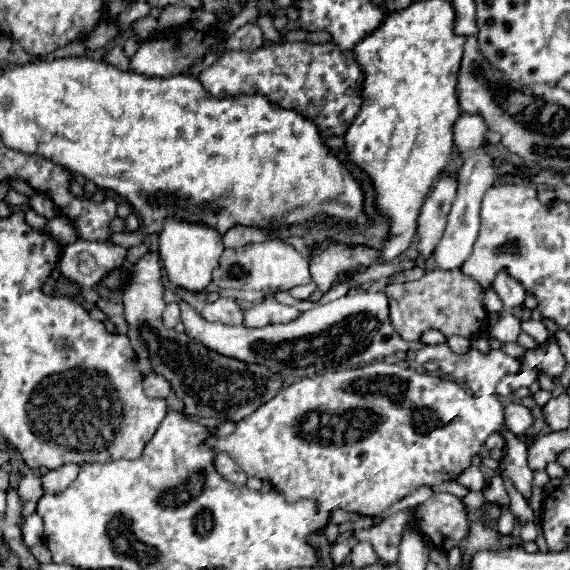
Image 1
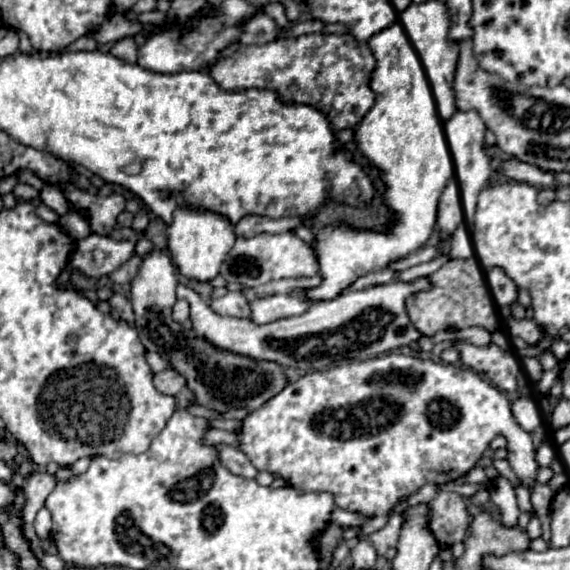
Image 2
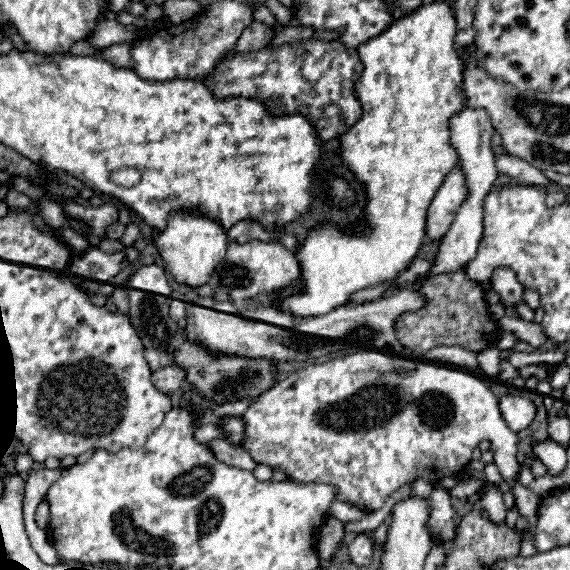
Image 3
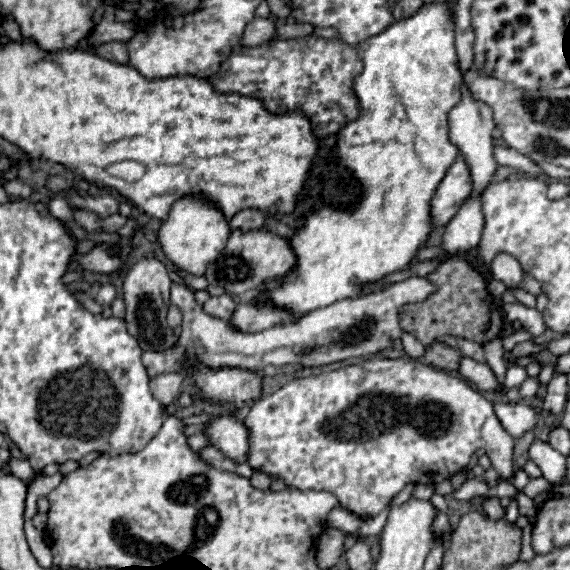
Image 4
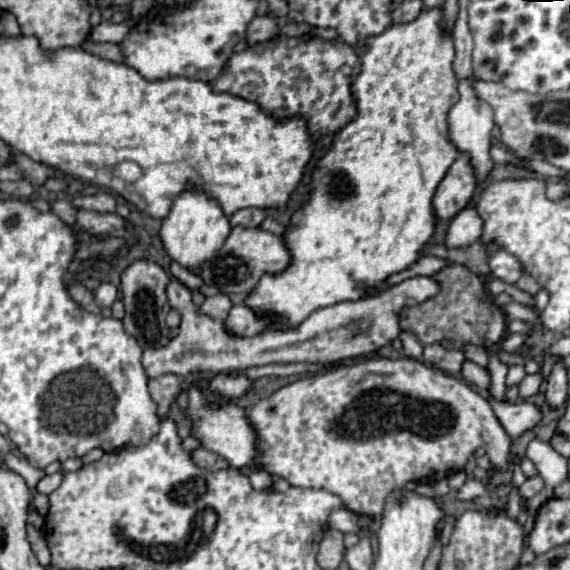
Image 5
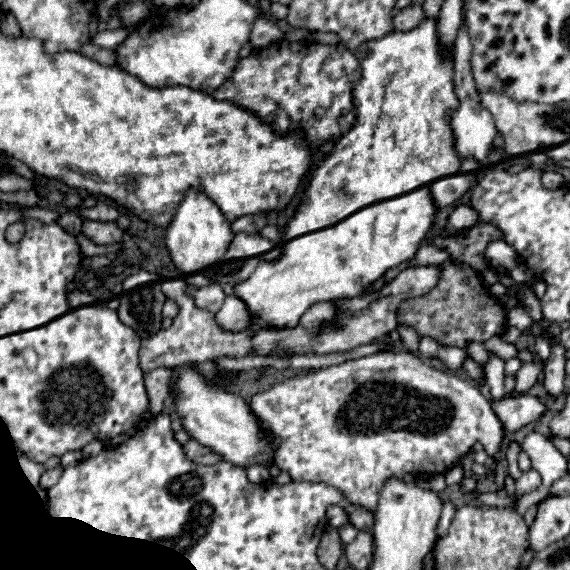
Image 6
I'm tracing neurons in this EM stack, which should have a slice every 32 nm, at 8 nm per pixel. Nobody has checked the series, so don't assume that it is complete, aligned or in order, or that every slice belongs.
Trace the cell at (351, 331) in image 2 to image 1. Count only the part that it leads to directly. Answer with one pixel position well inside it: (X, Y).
(350, 333)

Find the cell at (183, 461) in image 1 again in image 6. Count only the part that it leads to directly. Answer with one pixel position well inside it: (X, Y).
(234, 552)

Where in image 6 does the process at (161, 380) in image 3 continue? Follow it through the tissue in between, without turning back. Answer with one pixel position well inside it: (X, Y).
(158, 383)

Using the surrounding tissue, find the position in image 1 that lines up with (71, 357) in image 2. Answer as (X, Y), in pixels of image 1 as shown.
(62, 362)

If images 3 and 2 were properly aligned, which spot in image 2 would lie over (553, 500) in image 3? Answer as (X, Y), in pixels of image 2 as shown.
(567, 496)

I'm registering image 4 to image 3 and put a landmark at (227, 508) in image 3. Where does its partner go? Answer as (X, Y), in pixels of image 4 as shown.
(225, 515)

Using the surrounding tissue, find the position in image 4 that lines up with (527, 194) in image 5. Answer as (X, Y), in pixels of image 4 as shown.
(527, 194)

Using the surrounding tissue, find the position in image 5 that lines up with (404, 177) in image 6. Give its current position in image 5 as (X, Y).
(401, 168)

